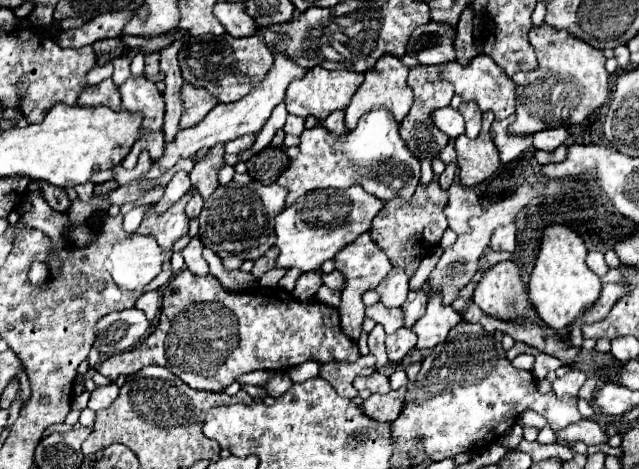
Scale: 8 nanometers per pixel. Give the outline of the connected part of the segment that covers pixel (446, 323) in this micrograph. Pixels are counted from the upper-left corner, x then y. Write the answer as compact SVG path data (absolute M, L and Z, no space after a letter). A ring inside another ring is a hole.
M434 294L428 300L426 314L412 326L412 332L418 336L418 350L434 348L442 340L446 340L450 328L454 328L462 316L452 306L442 306L442 296Z

